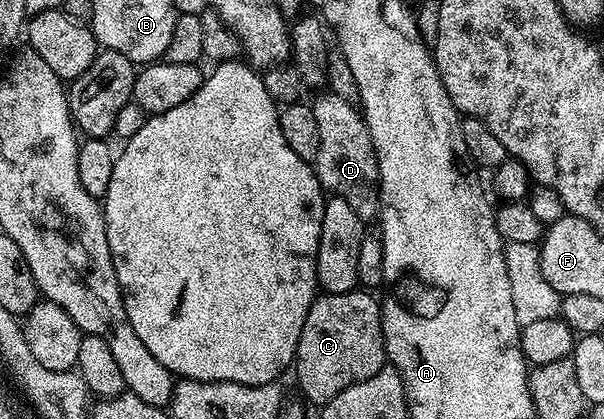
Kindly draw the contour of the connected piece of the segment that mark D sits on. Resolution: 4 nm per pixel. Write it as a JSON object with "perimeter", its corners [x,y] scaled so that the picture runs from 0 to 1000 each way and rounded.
{"perimeter":[[[550,222],[531,224],[538,227],[515,246],[528,305],[528,375],[522,391],[525,430],[546,468],[575,480],[598,523],[623,525],[627,513],[624,368],[614,346],[604,277],[579,239]]]}

